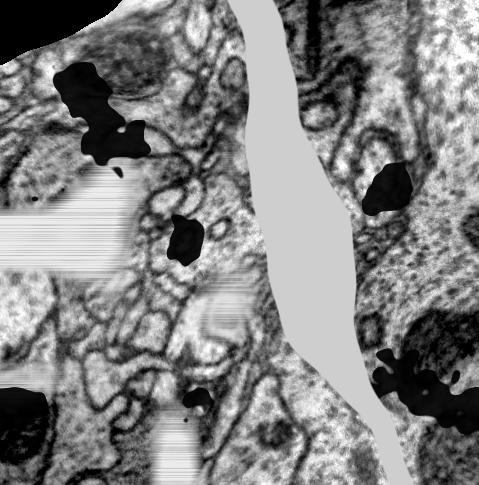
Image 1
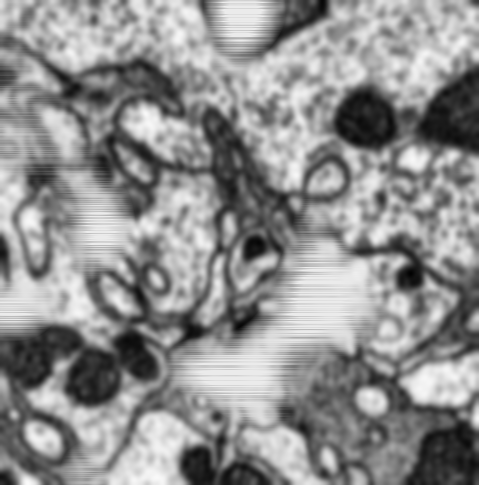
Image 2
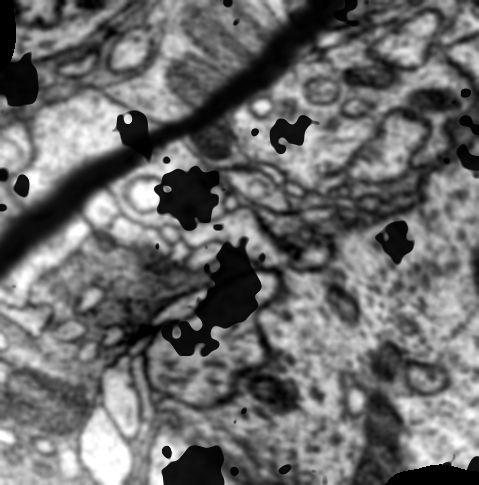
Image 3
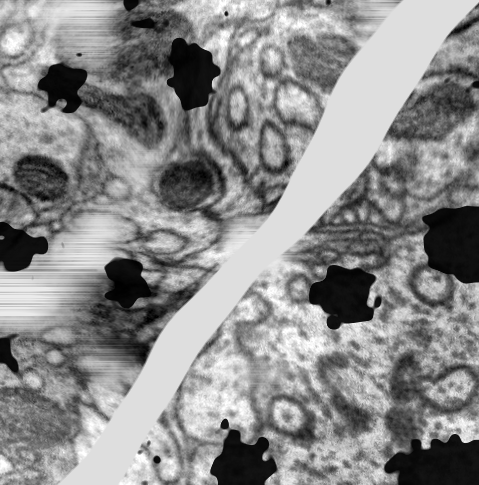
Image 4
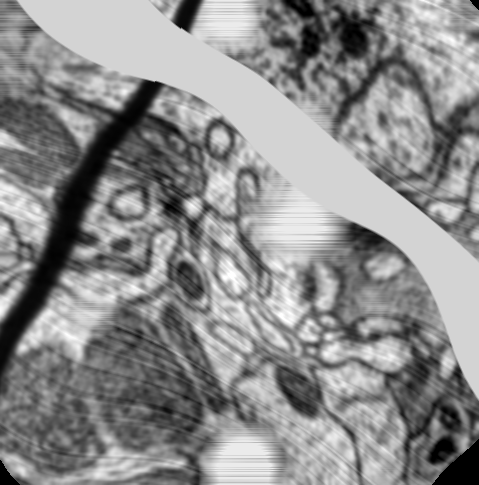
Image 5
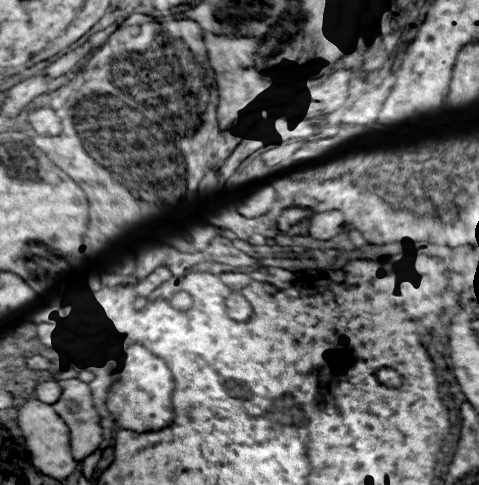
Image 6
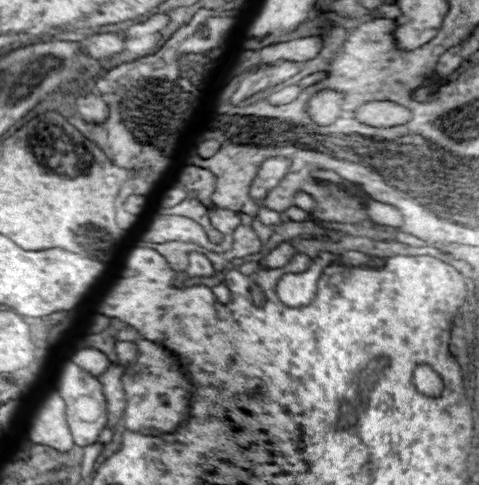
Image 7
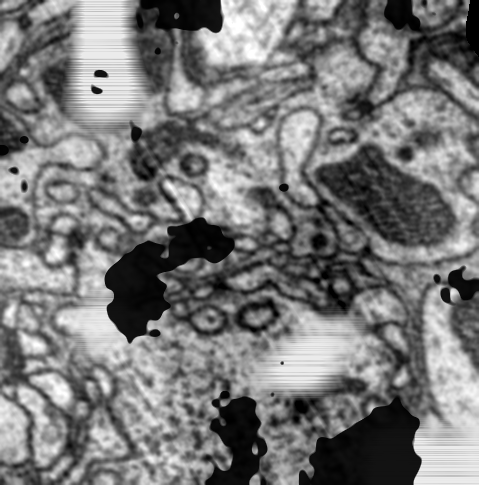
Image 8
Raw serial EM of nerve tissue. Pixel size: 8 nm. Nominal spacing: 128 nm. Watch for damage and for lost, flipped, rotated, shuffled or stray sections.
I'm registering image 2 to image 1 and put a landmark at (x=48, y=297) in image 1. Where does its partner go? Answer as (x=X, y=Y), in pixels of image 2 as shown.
(x=161, y=412)

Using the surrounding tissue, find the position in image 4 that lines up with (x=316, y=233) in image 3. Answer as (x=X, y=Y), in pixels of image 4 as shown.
(x=328, y=257)

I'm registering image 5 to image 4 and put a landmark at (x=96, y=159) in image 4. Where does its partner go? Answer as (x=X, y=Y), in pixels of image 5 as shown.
(x=239, y=362)

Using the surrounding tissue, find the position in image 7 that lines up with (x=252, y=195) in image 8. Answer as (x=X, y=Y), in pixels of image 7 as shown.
(x=264, y=166)

